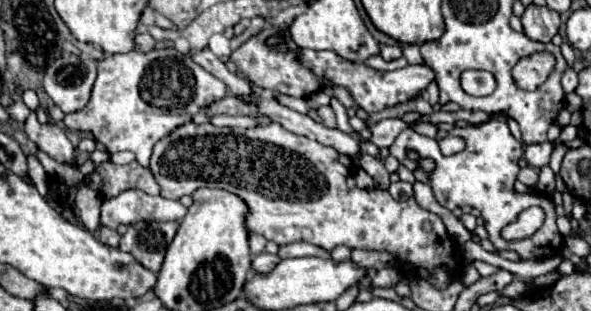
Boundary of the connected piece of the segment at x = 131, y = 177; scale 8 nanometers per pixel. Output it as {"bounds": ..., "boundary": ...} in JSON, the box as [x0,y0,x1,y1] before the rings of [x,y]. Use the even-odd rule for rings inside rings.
{"bounds":[97,160,159,198],"boundary":[[[135,160],[123,166],[105,162],[97,166],[97,172],[101,174],[103,180],[103,186],[99,190],[103,198],[113,198],[115,194],[129,188],[139,188],[147,194],[159,194],[159,184],[155,182],[153,174]]]}

